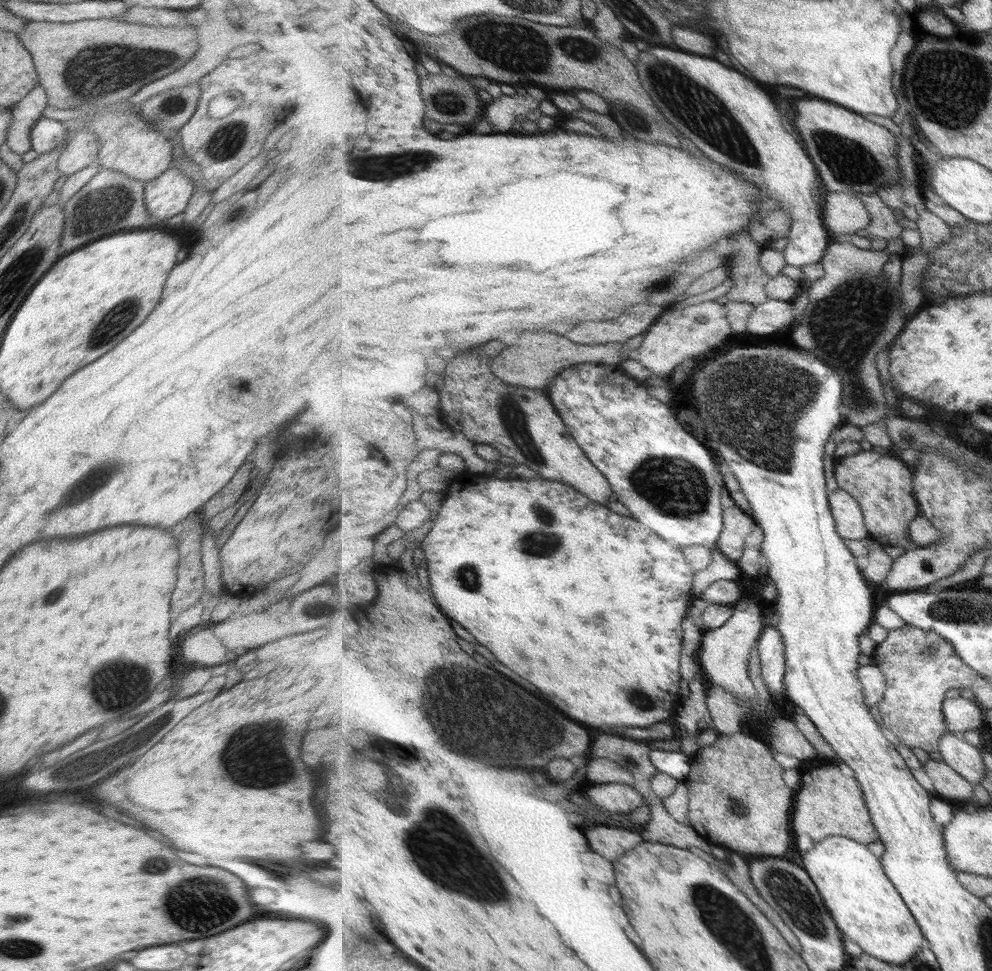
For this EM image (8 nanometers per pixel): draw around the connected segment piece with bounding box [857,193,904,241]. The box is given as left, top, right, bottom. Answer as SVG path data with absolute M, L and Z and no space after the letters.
M861 194L857 198L865 202L865 208L871 214L871 225L866 229L869 236L879 237L884 241L902 239L903 226L899 224L893 209L883 202L879 194Z

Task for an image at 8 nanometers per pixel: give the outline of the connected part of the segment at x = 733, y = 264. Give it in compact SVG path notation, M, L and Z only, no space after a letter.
M747 227L745 231L729 238L735 248L729 260L734 285L725 296L728 300L747 302L757 307L771 299L766 287L771 278L761 268L761 254L765 245L755 243L749 237L749 230L750 227Z

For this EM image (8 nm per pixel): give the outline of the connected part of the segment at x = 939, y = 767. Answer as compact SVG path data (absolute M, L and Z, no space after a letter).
M929 759L923 765L925 772L934 782L936 796L959 798L959 800L969 800L973 796L974 785L944 760Z

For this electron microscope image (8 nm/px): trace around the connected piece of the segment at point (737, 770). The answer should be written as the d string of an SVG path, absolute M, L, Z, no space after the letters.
M738 732L737 734L733 734L731 737L724 735L719 736L717 740L709 747L701 749L695 756L693 756L692 771L690 772L689 776L687 776L687 780L685 780L684 783L687 786L689 792L690 824L701 836L703 836L703 838L706 838L710 843L734 851L739 855L745 853L749 854L751 857L769 855L784 858L785 854L789 852L789 848L791 848L791 842L795 840L794 833L792 832L792 815L793 808L795 806L795 795L797 792L795 790L791 790L785 784L784 768L774 759L772 752L773 750L756 736L751 737L747 733Z

